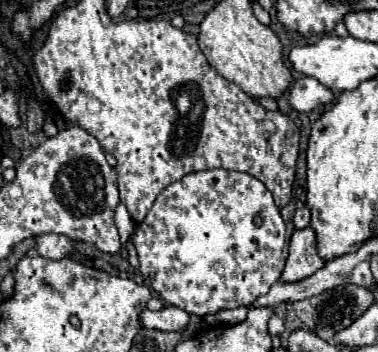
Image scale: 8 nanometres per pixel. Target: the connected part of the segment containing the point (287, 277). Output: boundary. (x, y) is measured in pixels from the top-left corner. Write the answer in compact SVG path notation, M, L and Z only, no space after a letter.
M310 227L298 229L290 237L290 253L282 271L282 281L300 281L314 275L324 261L316 251L316 235Z

